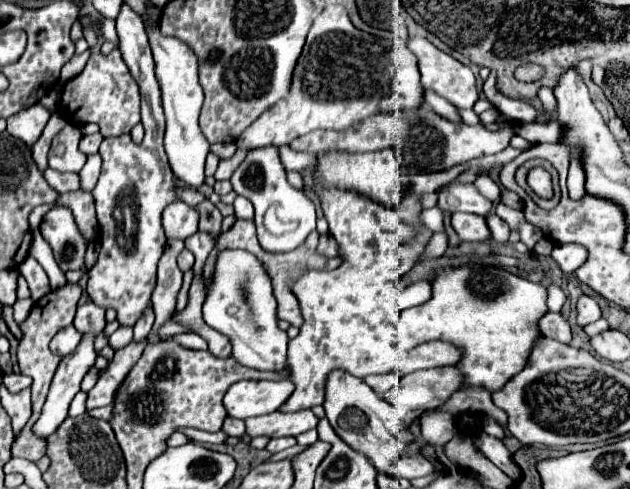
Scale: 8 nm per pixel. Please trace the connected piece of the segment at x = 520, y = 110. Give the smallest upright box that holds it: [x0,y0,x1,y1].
[484,72,536,122]

